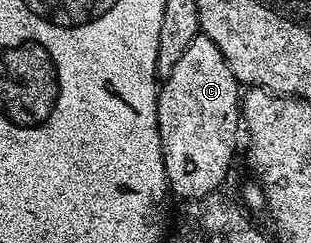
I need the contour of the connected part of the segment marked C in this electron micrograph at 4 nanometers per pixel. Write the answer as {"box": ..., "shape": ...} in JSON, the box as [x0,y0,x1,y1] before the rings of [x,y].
{"box":[156,33,242,200],"shape":[[[199,33],[196,39],[186,48],[185,54],[178,60],[178,65],[170,76],[163,79],[156,95],[156,115],[158,116],[158,132],[162,140],[164,167],[168,177],[168,188],[173,195],[183,200],[201,198],[207,194],[217,193],[220,186],[228,178],[228,169],[232,166],[232,157],[236,154],[236,137],[242,134],[240,116],[241,83],[236,81],[234,72],[230,72],[230,64],[218,52],[218,44],[206,35]]]}

